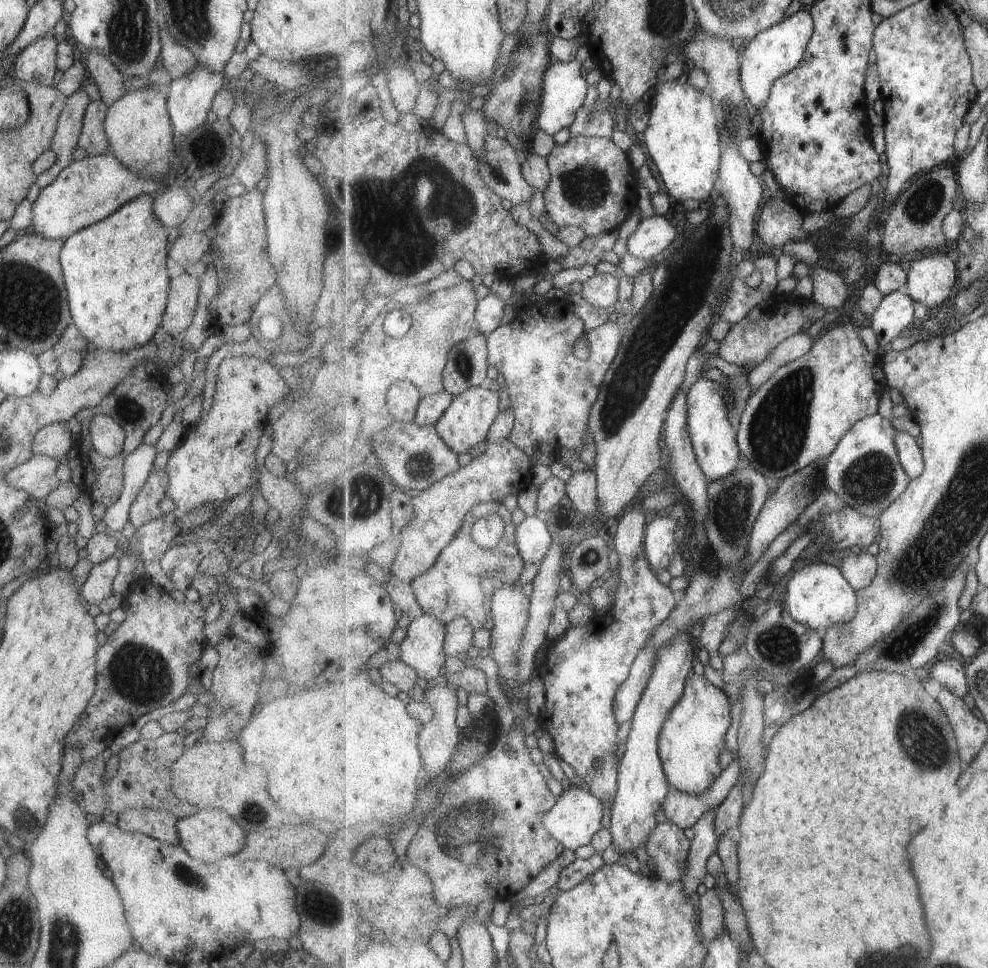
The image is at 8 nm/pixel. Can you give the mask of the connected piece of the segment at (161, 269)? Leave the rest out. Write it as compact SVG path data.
M140 195L96 224L69 236L61 248L63 268L72 322L90 342L91 348L126 352L150 342L161 326L167 307L171 278L168 277L169 229L156 216L154 195Z

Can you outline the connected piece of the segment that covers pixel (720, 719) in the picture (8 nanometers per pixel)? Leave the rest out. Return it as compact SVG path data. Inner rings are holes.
M693 674L688 688L661 734L661 755L665 769L674 789L693 795L704 795L724 772L720 764L722 752L727 750L726 734L732 728L731 696L714 686L705 675Z

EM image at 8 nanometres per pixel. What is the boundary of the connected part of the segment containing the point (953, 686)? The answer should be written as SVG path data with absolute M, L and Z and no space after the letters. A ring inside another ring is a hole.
M940 657L932 667L930 678L942 686L947 684L956 696L963 697L970 693L967 667L958 660Z

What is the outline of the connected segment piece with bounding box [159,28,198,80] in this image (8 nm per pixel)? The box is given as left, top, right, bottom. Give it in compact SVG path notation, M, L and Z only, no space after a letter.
M166 28L160 30L160 39L162 40L162 50L159 65L163 65L168 70L173 80L189 73L198 65L194 53L186 46L180 46Z

